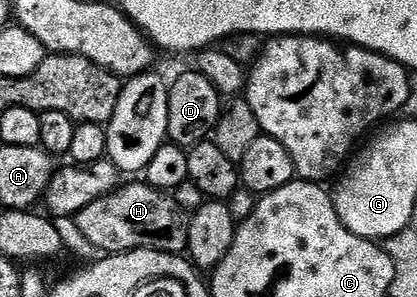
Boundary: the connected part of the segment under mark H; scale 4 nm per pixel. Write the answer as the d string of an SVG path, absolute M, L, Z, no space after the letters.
M145 182L125 184L92 202L92 206L84 206L84 210L76 217L79 234L92 247L99 248L102 254L137 248L185 253L190 222L188 213L175 202L173 195L161 192L159 188Z

